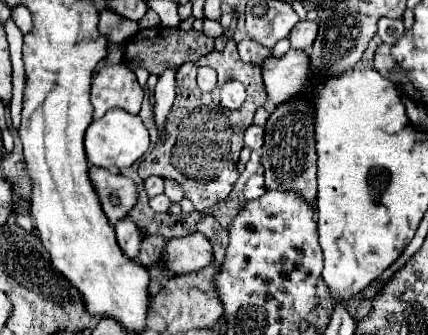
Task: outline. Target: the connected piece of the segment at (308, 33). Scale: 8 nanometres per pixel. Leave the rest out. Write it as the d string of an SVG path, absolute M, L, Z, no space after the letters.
M300 21L294 25L292 33L290 33L290 43L292 49L300 49L300 51L310 51L314 39L318 33L318 25L314 21Z

